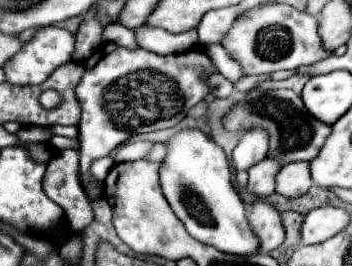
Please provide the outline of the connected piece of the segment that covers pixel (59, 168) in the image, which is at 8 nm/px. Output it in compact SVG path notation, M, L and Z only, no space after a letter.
M64 149L60 157L50 159L42 182L45 194L66 211L74 231L82 231L94 221L92 201L82 189L78 173L78 151Z

